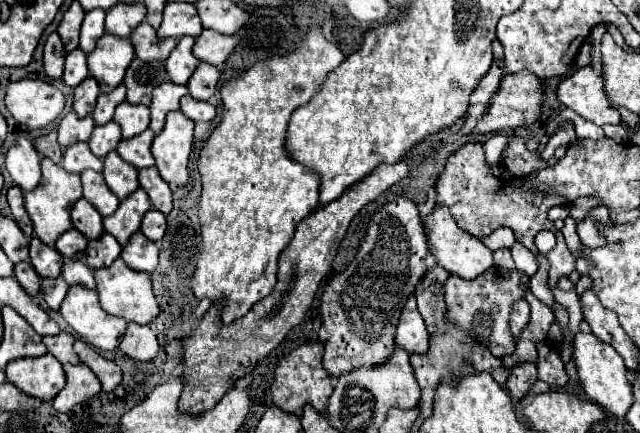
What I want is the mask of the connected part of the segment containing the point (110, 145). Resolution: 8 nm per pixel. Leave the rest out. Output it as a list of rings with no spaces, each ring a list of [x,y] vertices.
[[[113,120],[103,124],[103,126],[95,126],[95,130],[89,138],[91,152],[99,158],[105,158],[111,150],[117,148],[119,142],[121,142],[121,128]]]

